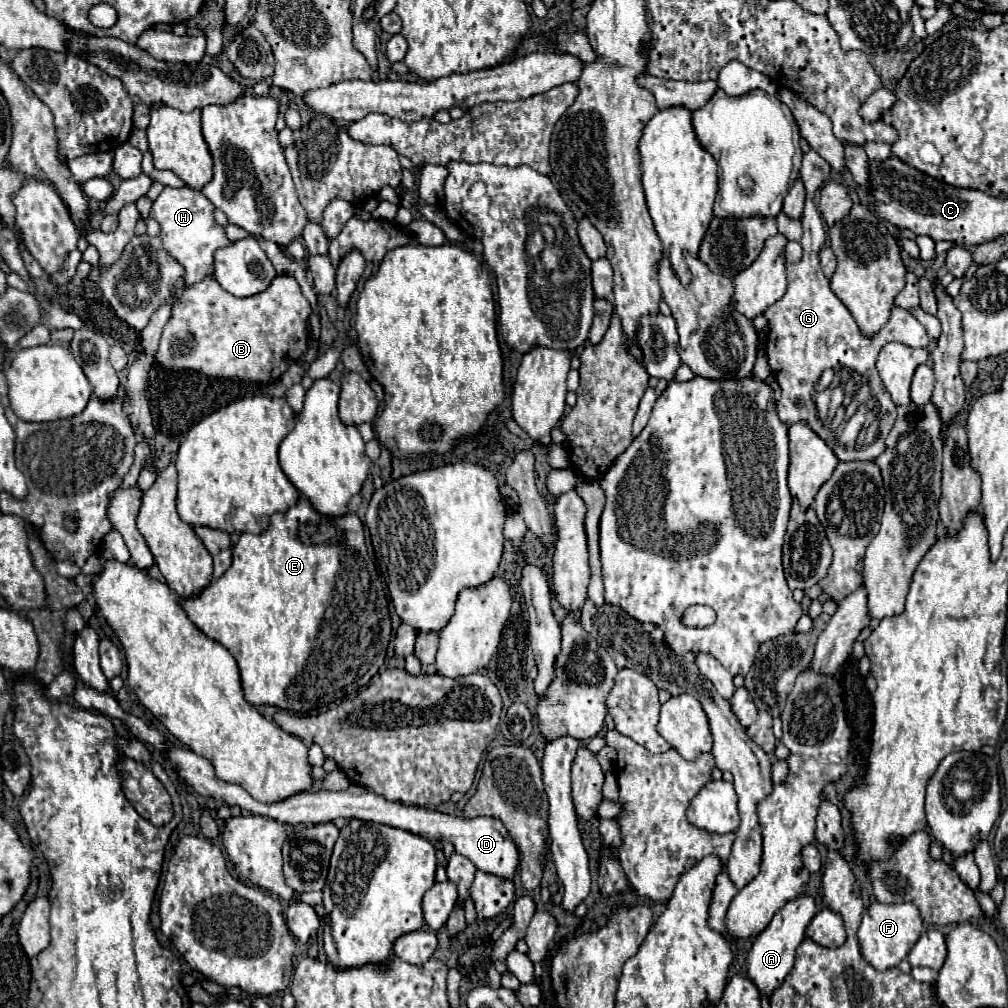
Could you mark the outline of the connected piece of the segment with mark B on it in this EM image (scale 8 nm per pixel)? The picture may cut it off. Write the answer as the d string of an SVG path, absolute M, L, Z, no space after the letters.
M287 274L277 276L265 292L251 298L235 298L229 292L225 292L217 284L217 280L205 278L203 282L189 286L179 294L173 306L173 316L163 328L163 336L155 360L167 370L197 370L215 378L239 378L251 382L269 382L271 379L275 381L289 366L287 352L293 340L295 340L295 360L299 360L299 356L307 350L309 314L311 314L311 304L301 294L301 288L293 276Z

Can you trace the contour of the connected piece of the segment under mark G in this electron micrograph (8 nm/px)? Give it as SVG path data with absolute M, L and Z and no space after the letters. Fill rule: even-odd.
M813 150L803 154L801 180L803 180L805 192L807 192L805 212L801 218L803 258L797 264L787 262L787 282L789 282L787 292L779 302L769 306L765 312L765 318L769 320L767 358L769 358L771 370L781 386L781 400L777 402L779 420L785 426L791 426L791 424L803 420L809 424L809 428L813 428L813 432L817 432L817 436L821 436L829 444L829 448L833 448L835 456L841 462L855 462L855 460L865 462L865 460L875 460L885 450L883 440L887 438L887 434L891 432L893 422L895 422L895 404L891 402L891 396L885 390L885 386L881 384L881 378L875 370L877 354L881 352L881 348L885 344L893 342L893 340L897 340L909 348L927 348L929 336L927 336L925 328L909 312L905 312L903 308L897 308L897 306L893 308L889 322L877 334L865 336L859 330L851 312L845 308L845 304L829 288L829 280L825 278L825 274L821 272L821 266L819 266L819 250L825 242L825 226L823 226L823 220L821 220L821 216L815 208L815 202L813 202L815 192L829 176L831 176L831 166L827 160L823 160ZM825 368L851 368L851 370L867 376L869 388L873 388L873 396L877 396L879 408L881 408L881 432L877 434L877 440L873 440L873 444L869 444L869 448L845 448L843 444L839 444L839 440L833 436L833 432L829 432L829 428L825 428L821 424L821 420L817 418L813 392L815 392L815 384Z

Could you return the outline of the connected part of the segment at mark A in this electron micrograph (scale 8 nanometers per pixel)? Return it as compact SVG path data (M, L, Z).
M799 896L791 902L787 902L769 922L769 926L757 934L757 938L753 940L753 946L747 954L745 966L747 966L747 974L749 978L757 984L761 996L771 996L773 990L777 990L781 986L781 980L785 980L785 976L793 970L793 962L795 962L795 950L797 946L803 942L807 926L811 924L813 916L817 914L817 906L815 900L811 896Z

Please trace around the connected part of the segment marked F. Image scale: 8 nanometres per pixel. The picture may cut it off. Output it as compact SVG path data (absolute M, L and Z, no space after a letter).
M873 902L865 910L863 922L859 926L861 954L877 970L893 968L909 954L909 948L913 948L913 944L919 940L921 930L923 930L923 920L921 920L919 908L915 904L911 904L911 902L903 902L903 904Z

